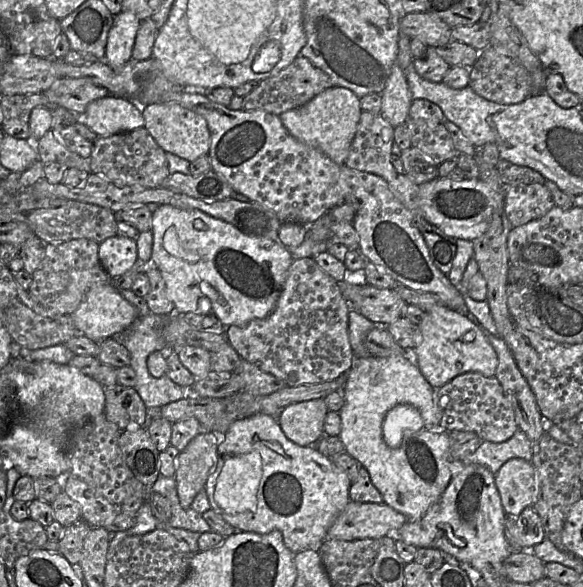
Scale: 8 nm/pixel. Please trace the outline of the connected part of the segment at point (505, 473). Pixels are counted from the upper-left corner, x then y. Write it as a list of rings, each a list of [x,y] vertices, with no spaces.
[[[513,458],[504,463],[495,474],[507,515],[520,515],[527,507],[533,507],[539,494],[539,482],[533,464],[523,458]]]

